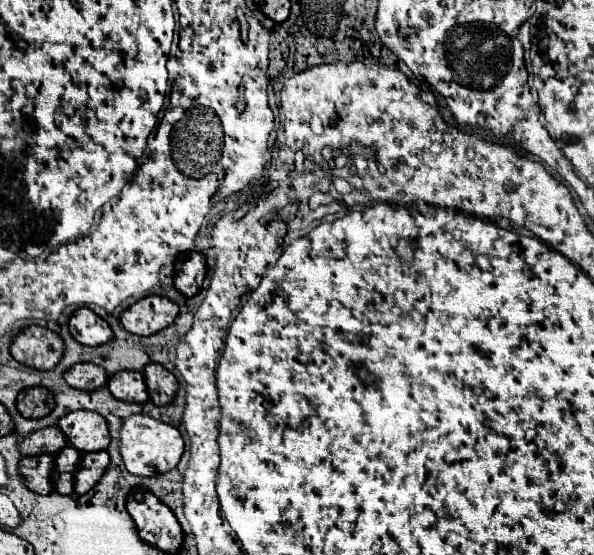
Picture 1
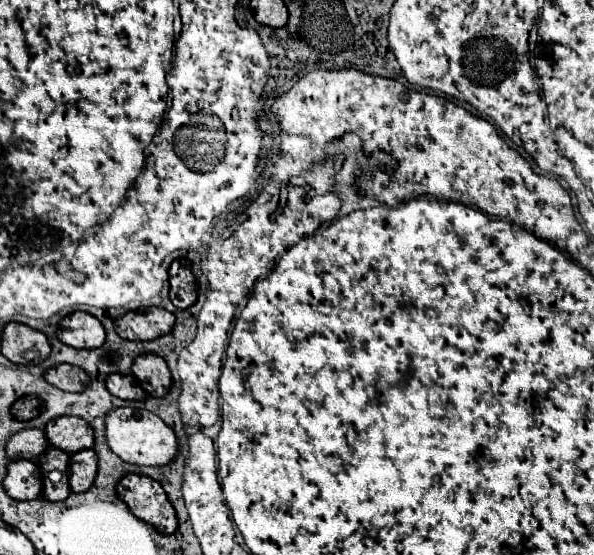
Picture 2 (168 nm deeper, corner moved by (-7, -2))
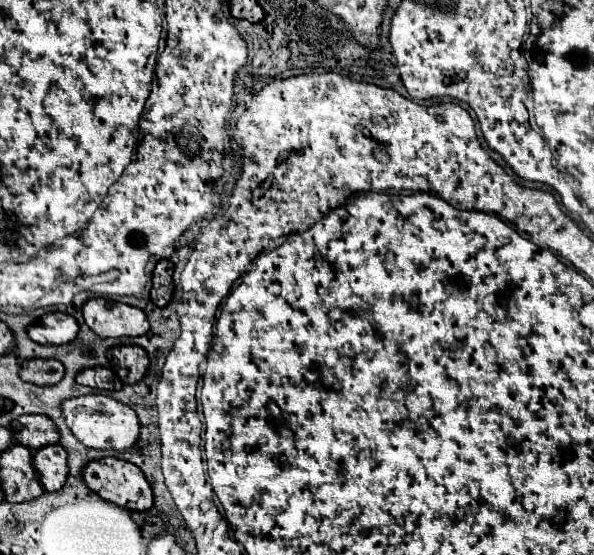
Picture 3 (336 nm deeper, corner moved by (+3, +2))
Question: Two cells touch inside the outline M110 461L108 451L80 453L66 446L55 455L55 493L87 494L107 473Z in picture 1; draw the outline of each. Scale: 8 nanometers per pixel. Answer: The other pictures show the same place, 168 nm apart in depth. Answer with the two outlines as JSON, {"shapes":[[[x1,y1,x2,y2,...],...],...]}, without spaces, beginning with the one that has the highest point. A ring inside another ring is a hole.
{"shapes":[[[71,445,55,455,55,493,72,495,75,493,75,477,81,461,80,451]],[[108,451,81,453,79,470,75,477,75,493,87,494,94,488,104,473,107,473,110,461]]]}

